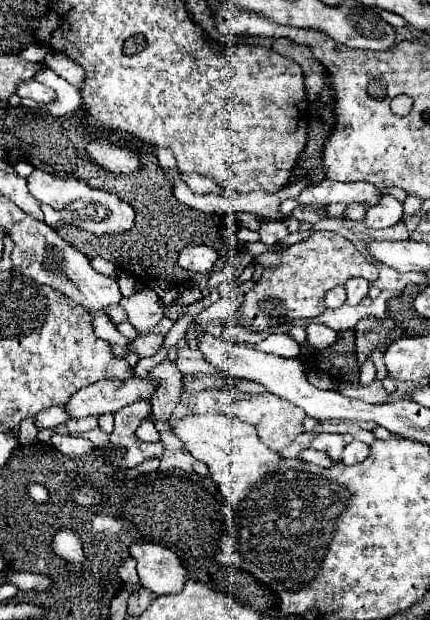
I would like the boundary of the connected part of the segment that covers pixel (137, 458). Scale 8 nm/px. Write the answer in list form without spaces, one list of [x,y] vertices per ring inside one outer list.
[[[138,400],[114,414],[114,430],[110,434],[110,442],[112,442],[112,448],[116,448],[116,452],[108,448],[108,458],[114,464],[134,468],[152,456],[158,456],[158,458],[162,456],[164,446],[160,442],[146,444],[138,440],[134,434],[136,426],[140,426],[148,418],[148,414],[150,414],[148,400]]]

